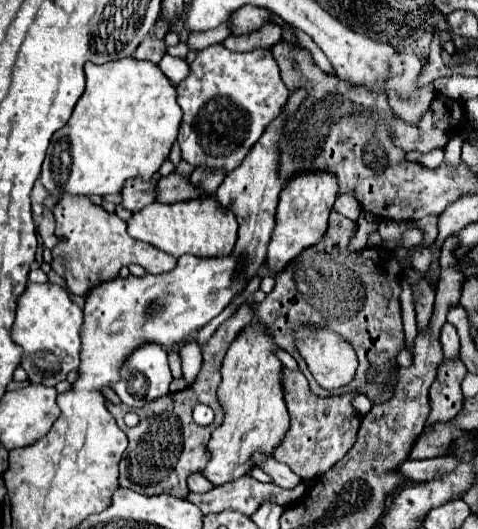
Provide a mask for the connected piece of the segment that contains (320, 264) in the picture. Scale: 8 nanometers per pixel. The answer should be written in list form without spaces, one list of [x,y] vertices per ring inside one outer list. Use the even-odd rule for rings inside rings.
[[[332,211],[330,213],[330,223],[328,223],[328,231],[322,237],[322,241],[306,251],[302,251],[282,273],[276,275],[276,285],[272,289],[270,295],[266,295],[264,303],[254,305],[254,313],[258,323],[266,329],[266,333],[276,341],[278,347],[286,349],[298,363],[300,371],[306,375],[306,379],[310,381],[310,389],[318,395],[318,397],[330,397],[330,395],[338,395],[344,391],[352,391],[352,389],[360,389],[368,399],[378,397],[378,383],[382,385],[386,381],[386,367],[396,363],[396,355],[404,349],[404,329],[402,329],[402,309],[400,309],[400,275],[402,269],[394,257],[392,251],[384,249],[384,247],[376,247],[376,249],[362,249],[360,253],[350,253],[346,255],[346,245],[354,235],[354,229],[350,227],[352,223],[348,221],[340,221],[340,213]],[[298,323],[316,323],[316,325],[326,325],[334,331],[338,331],[342,337],[346,337],[350,341],[350,345],[356,349],[358,355],[358,369],[354,375],[354,381],[350,383],[348,389],[344,391],[336,391],[336,389],[320,389],[320,385],[314,381],[312,373],[308,373],[308,367],[304,363],[304,359],[298,355],[298,351],[294,349],[294,341],[292,341],[292,333],[298,327]],[[374,369],[376,375],[372,379],[372,383],[366,377],[366,371]]]

